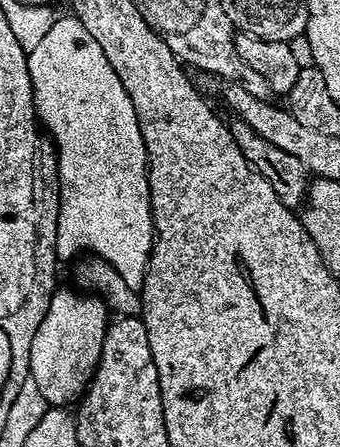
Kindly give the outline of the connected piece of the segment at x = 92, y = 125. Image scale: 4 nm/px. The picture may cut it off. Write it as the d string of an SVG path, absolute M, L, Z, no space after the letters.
M57 16L50 27L50 31L39 41L38 47L27 52L28 70L30 71L30 83L32 84L32 102L36 105L36 116L39 124L48 128L47 136L56 147L56 159L58 161L58 175L60 176L60 210L58 219L54 222L55 253L61 262L68 261L75 255L76 249L83 245L92 248L92 251L103 258L110 267L118 271L119 278L135 291L144 286L144 276L148 270L148 257L152 253L154 234L152 231L152 204L150 203L150 187L148 186L148 152L146 143L142 137L138 115L134 111L134 103L130 101L130 95L126 93L126 87L122 87L122 79L110 67L110 59L102 55L102 47L98 47L98 39L93 39L90 31L82 27L82 23L74 16Z

